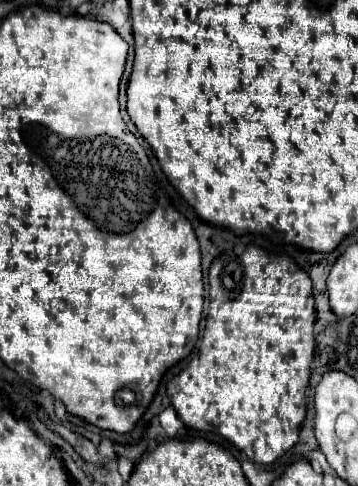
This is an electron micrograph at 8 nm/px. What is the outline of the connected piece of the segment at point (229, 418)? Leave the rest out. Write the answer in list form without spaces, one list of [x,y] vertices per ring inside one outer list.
[[[248,245],[240,257],[220,255],[208,269],[210,309],[198,355],[168,385],[168,397],[186,427],[220,433],[232,441],[250,461],[270,465],[298,439],[298,427],[306,415],[306,387],[314,357],[316,307],[312,281],[290,259],[276,259],[258,245]]]

